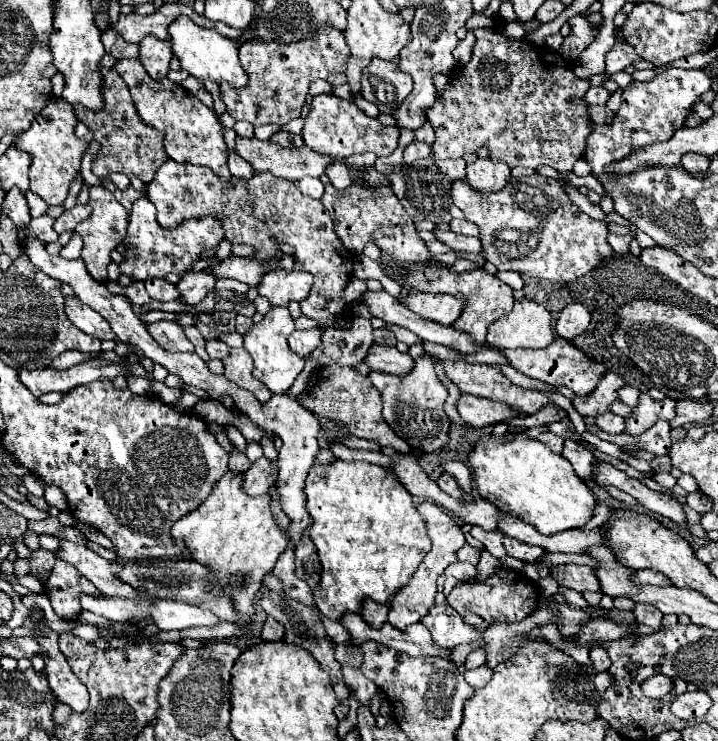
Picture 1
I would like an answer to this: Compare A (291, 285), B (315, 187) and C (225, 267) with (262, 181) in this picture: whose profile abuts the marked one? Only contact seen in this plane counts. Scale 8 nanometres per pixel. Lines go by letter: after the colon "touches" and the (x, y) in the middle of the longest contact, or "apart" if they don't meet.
A: touches (313, 281)
B: touches (305, 194)
C: touches (266, 260)

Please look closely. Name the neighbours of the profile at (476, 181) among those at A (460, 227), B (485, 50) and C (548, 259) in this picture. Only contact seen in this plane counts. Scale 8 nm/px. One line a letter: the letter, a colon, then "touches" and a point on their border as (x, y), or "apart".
A: apart
B: touches (500, 160)
C: touches (486, 192)

